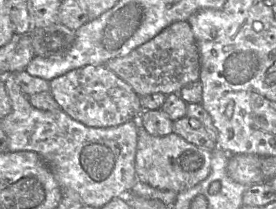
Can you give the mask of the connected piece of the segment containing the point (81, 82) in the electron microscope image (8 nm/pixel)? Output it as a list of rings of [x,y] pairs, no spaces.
[[[87,65],[49,81],[50,90],[60,108],[73,119],[90,127],[119,126],[138,119],[143,111],[141,97],[106,65]]]

